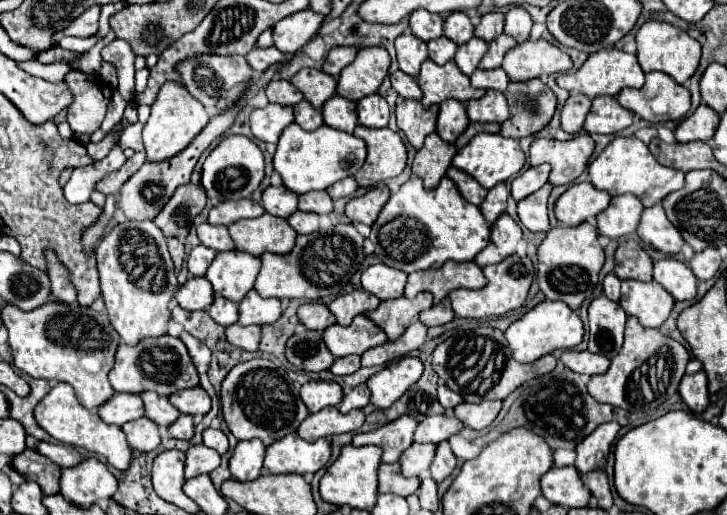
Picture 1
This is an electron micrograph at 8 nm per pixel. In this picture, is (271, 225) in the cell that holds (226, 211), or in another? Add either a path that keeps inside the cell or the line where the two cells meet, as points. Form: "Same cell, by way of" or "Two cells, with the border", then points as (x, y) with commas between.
Two cells, with the border (228, 227), (233, 222), (238, 222), (242, 219), (258, 218), (259, 216), (262, 216), (266, 211)

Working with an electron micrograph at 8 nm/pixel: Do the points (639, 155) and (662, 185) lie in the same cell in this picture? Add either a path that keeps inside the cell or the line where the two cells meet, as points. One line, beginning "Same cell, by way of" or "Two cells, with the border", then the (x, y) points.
Same cell, by way of (647, 174)

